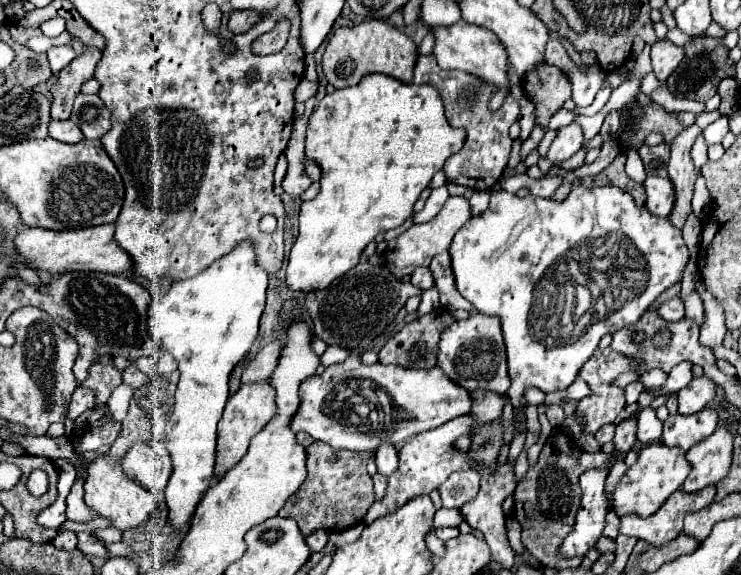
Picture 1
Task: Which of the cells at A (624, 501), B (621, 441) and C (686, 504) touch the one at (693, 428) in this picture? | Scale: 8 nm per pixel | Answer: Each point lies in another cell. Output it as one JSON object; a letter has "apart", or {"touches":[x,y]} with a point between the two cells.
{"A":{"touches":[672,445]},"B":"apart","C":"apart"}

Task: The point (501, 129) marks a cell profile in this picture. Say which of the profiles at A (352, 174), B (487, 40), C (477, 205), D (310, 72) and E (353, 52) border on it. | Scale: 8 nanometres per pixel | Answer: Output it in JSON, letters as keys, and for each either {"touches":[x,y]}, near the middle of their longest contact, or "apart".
{"A":{"touches":[446,118]},"B":{"touches":[475,77]},"C":{"touches":[482,190]},"D":"apart","E":{"touches":[414,67]}}

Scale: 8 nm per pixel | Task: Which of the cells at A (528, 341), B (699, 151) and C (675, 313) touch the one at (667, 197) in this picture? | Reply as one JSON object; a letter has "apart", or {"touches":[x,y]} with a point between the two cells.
{"A":{"touches":[654,213]},"B":"apart","C":"apart"}

